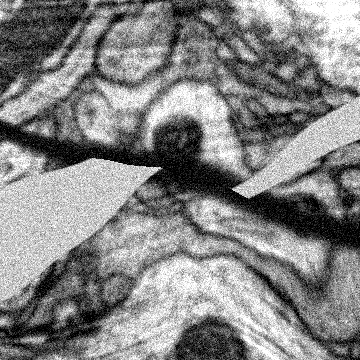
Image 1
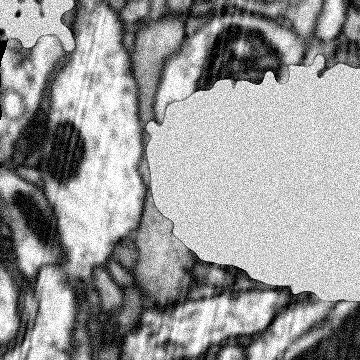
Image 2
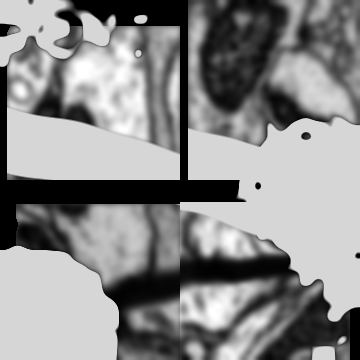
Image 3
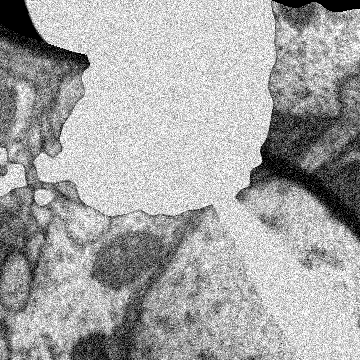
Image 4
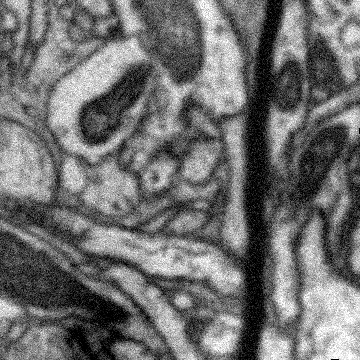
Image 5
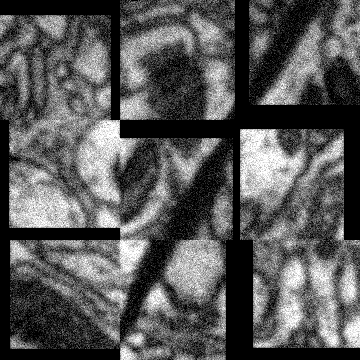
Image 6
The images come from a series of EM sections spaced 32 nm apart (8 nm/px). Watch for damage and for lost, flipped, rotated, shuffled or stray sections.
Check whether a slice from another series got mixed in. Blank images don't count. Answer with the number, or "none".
4

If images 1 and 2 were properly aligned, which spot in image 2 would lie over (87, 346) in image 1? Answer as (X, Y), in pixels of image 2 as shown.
(84, 275)

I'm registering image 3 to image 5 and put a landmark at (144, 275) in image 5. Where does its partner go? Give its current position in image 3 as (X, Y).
(231, 331)

